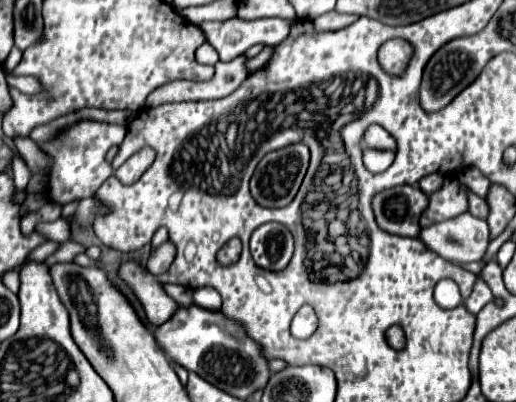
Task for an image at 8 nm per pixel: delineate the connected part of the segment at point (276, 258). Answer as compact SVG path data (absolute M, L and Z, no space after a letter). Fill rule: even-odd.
M264 223L252 233L250 251L258 267L280 271L294 251L292 233L280 223Z

